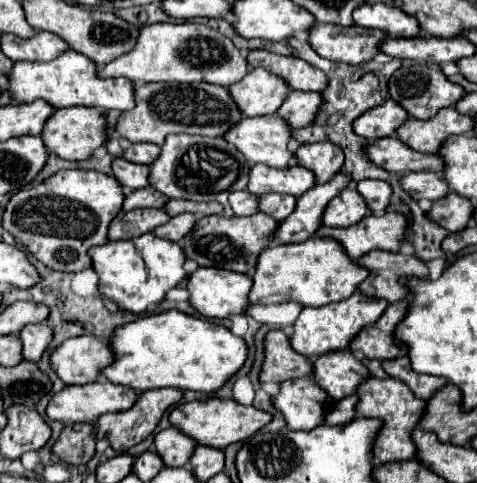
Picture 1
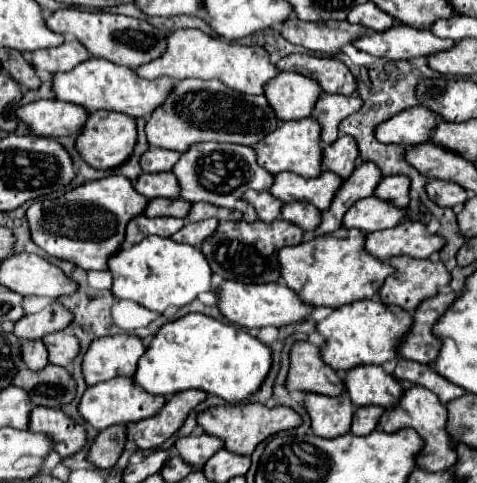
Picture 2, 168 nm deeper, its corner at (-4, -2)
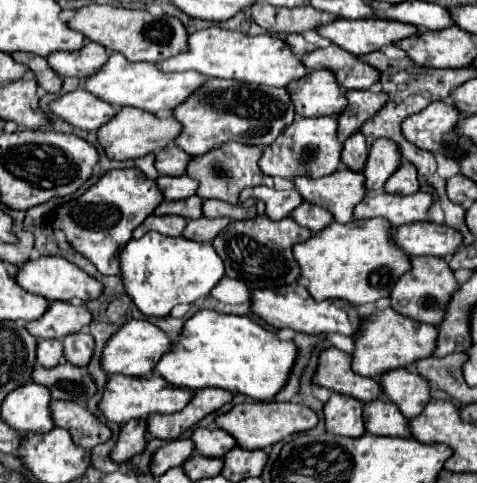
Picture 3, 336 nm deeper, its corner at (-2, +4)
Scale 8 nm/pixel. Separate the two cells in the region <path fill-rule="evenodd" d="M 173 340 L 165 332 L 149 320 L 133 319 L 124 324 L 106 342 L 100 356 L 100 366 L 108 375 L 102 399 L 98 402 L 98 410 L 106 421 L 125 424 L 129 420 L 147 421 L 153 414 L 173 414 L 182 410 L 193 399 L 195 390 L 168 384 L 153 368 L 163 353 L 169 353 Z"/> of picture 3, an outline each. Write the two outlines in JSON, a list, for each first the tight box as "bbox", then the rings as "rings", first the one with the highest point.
[{"bbox":[100,319,173,376],"rings":[[[133,319],[124,324],[106,342],[102,356],[100,356],[100,366],[108,376],[121,373],[126,376],[147,376],[153,373],[154,365],[158,363],[163,353],[171,351],[172,344],[173,340],[149,320]]]},{"bbox":[98,373,195,424],"rings":[[[156,373],[147,376],[126,376],[126,374],[112,374],[108,376],[102,399],[98,402],[98,410],[106,421],[125,424],[129,420],[139,419],[147,421],[153,414],[173,414],[182,410],[193,399],[195,390],[168,384]]]}]

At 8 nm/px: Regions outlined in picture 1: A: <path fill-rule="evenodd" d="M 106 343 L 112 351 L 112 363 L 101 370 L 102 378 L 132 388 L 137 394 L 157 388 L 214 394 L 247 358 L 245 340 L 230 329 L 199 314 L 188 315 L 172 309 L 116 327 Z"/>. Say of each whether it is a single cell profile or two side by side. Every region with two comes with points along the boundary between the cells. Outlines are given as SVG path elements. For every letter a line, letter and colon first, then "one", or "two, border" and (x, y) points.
A: one

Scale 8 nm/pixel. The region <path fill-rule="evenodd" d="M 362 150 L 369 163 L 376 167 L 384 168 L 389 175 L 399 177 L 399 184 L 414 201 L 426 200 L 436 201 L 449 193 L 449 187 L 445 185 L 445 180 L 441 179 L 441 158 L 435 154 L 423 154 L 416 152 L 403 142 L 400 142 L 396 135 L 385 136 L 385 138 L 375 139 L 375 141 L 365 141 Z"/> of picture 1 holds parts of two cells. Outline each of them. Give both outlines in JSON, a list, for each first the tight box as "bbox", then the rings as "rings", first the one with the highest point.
[{"bbox":[362,135,442,177],"rings":[[[396,135],[385,136],[375,141],[366,140],[362,150],[369,163],[384,168],[389,175],[401,177],[408,172],[421,170],[441,173],[442,163],[438,155],[416,152],[400,142]]]},{"bbox":[399,170,449,201],"rings":[[[431,170],[408,172],[405,176],[399,177],[399,184],[414,201],[422,200],[422,198],[436,201],[449,193],[449,187],[445,185],[445,180],[441,179],[441,173],[431,172]]]}]

